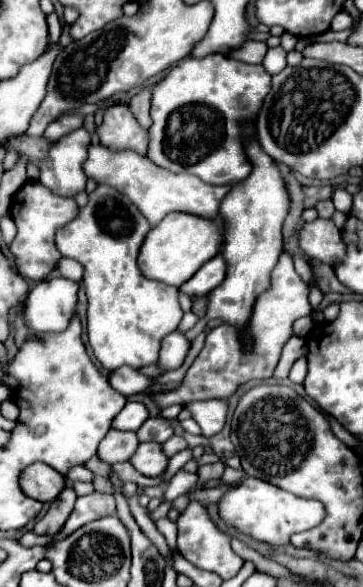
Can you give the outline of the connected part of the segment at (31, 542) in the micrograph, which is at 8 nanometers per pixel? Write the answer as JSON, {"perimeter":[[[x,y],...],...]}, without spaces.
{"perimeter":[[[24,533],[22,535],[22,539],[18,541],[22,547],[36,547],[36,545],[46,545],[46,543],[50,543],[52,541],[52,537],[36,537],[34,533]]]}

